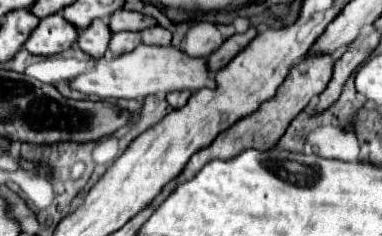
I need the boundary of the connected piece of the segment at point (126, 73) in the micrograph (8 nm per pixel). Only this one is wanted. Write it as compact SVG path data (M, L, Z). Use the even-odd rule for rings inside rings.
M137 45L137 49L117 55L117 57L101 57L95 59L95 67L91 71L79 73L69 79L69 87L83 95L97 95L101 99L145 99L155 93L171 93L171 91L197 91L203 87L215 87L215 81L209 77L205 59L195 59L185 55L175 47L157 47L157 45Z

